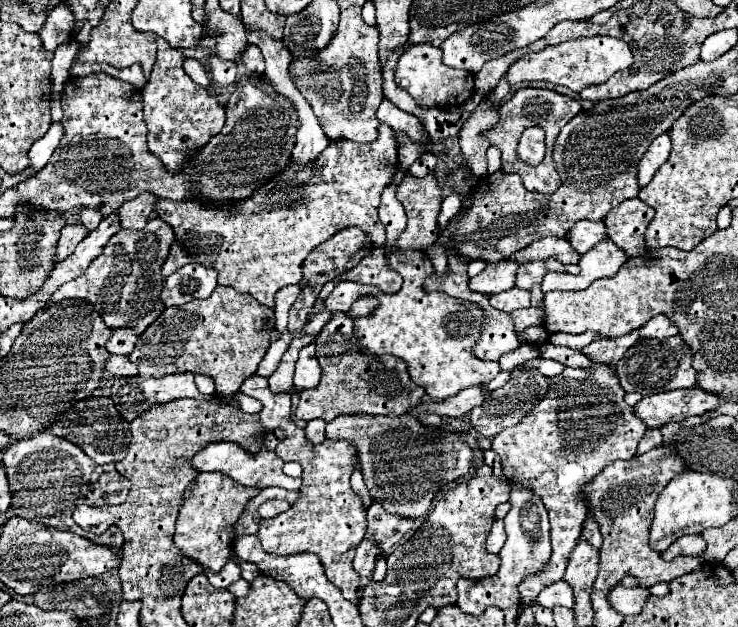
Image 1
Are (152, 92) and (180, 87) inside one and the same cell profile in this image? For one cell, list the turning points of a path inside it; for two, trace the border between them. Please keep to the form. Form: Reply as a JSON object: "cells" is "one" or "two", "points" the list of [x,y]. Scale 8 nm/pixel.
{"cells":"one","points":[[154,96],[162,87]]}

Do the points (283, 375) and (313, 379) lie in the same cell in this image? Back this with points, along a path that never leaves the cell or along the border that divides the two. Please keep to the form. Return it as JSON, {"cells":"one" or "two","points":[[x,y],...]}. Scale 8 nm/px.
{"cells":"two","points":[[295,391],[293,379],[295,363],[297,362],[299,351],[303,347],[305,347],[306,344],[314,343]]}

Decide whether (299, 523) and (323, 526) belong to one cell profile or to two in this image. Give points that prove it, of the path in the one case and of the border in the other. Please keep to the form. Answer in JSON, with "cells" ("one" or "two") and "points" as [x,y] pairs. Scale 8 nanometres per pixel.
{"cells":"one","points":[[311,521]]}

